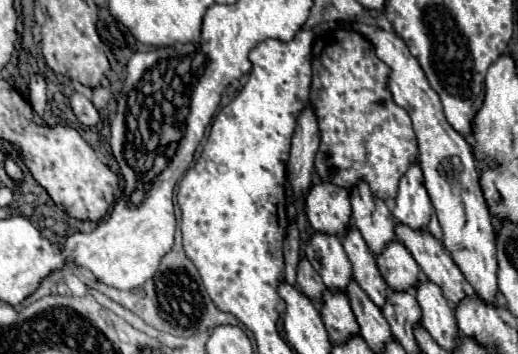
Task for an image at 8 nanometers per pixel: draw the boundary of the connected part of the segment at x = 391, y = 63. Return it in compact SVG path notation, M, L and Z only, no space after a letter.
M354 23L354 29L374 43L376 55L392 69L390 91L394 95L394 101L402 109L406 109L412 119L414 133L418 139L424 187L430 195L430 201L442 225L444 247L452 253L454 263L460 267L460 271L464 273L466 281L472 285L476 295L482 301L496 305L498 303L496 233L494 233L492 217L486 209L486 201L482 197L476 161L470 143L458 131L454 131L454 127L446 121L438 93L430 87L422 67L410 55L406 43L396 33L388 33L378 27L368 27L364 23Z

